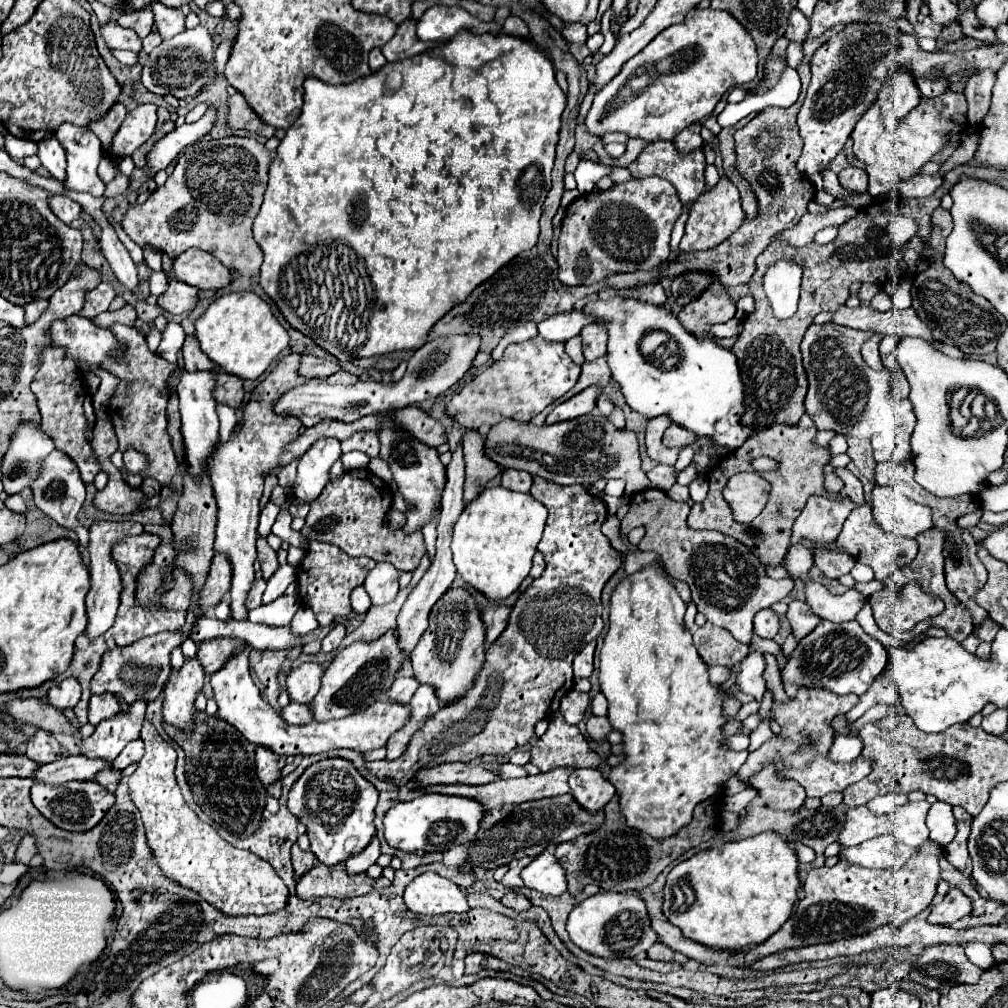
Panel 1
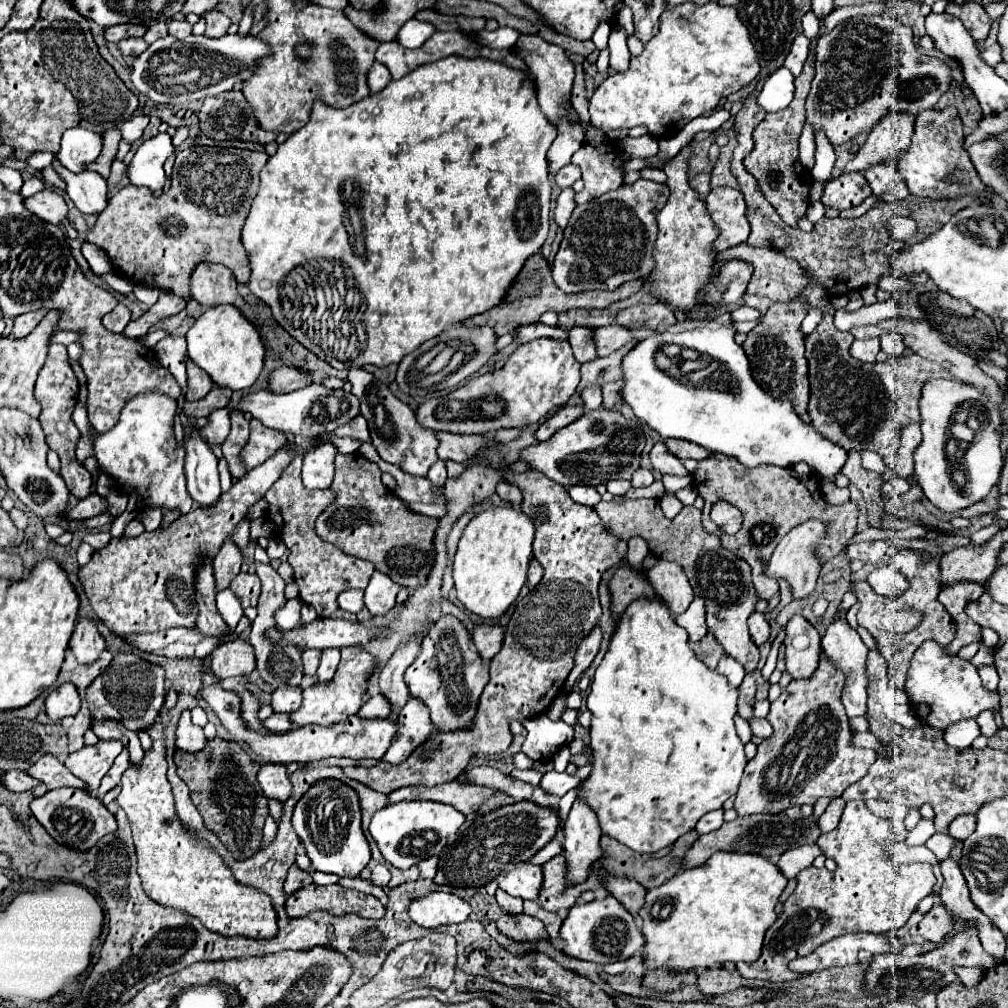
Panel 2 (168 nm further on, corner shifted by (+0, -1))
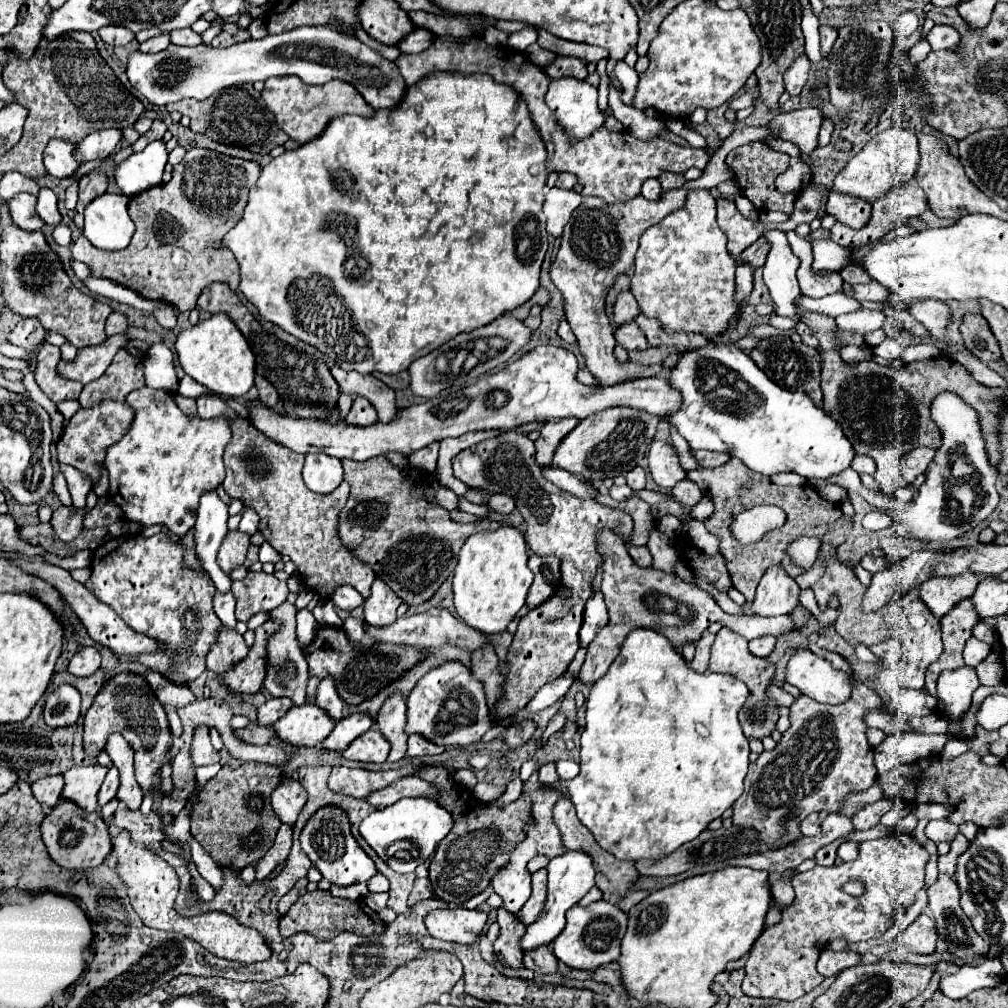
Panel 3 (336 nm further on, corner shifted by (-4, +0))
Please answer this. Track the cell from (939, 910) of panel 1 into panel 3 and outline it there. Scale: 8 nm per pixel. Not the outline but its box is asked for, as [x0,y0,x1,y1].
[897,914,937,954]

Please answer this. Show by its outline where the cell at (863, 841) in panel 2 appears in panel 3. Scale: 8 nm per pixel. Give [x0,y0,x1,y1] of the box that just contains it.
[743,834,927,1000]

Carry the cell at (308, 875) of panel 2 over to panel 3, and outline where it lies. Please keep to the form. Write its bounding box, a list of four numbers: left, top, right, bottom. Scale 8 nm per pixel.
[277,878,307,916]

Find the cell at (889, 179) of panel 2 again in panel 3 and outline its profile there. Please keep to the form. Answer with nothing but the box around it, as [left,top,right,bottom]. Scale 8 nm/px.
[829,184,927,246]

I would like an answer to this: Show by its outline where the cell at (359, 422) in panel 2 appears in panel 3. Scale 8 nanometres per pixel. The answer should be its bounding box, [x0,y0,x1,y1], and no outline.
[347,398,377,426]

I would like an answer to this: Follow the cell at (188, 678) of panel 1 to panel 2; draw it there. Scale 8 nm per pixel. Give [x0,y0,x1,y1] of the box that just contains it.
[175,709,205,753]

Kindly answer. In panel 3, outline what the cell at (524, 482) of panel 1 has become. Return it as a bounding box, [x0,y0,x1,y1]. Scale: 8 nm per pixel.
[487,494,515,514]

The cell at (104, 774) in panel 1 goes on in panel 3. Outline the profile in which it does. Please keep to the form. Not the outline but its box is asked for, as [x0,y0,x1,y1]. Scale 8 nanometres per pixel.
[31,776,63,808]

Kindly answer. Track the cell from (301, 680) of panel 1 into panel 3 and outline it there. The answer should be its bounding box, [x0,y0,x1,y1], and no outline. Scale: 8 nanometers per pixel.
[257,698,293,726]

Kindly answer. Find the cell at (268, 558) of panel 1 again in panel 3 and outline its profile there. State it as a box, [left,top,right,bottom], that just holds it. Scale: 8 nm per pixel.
[265,602,309,706]

